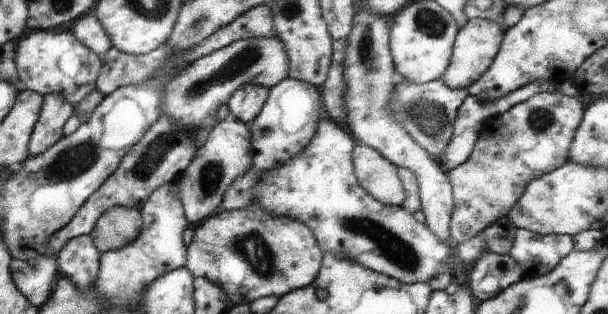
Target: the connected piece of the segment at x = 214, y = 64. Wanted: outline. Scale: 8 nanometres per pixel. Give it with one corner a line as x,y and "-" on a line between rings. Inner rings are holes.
277,36
269,38
250,38
249,40
238,40
225,48
213,51
194,63
187,64
180,72
176,72
172,79
165,81
164,101
161,105
161,115
164,114
171,122
182,128
196,125
194,122
207,122
208,130
200,129
196,143
200,147
207,139
207,135
215,125
216,112
220,105
227,105
230,97
243,85
254,84
270,89
280,84
290,75
289,56
286,45

